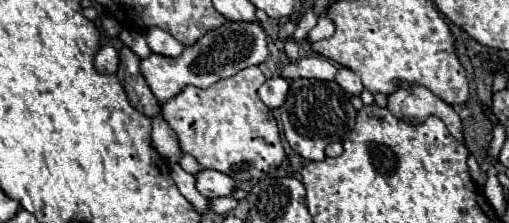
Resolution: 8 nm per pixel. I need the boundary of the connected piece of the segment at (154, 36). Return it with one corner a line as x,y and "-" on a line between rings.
160,28
148,30
146,40
148,40
148,46
152,52
168,56
168,58
178,58
184,52
184,46
172,34
168,34
166,30
160,30

